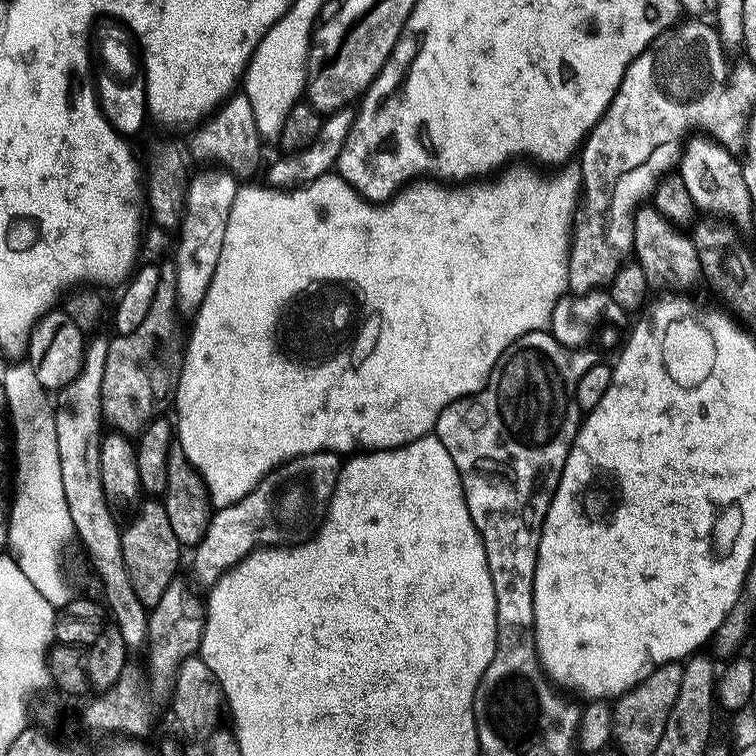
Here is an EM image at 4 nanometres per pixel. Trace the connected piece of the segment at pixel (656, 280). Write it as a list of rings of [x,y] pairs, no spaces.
[[[644,206],[637,212],[632,251],[635,263],[640,264],[642,274],[646,274],[649,289],[688,288],[695,280],[701,279],[698,250],[694,246],[691,235],[682,236],[679,232],[681,231],[669,223],[655,206]]]

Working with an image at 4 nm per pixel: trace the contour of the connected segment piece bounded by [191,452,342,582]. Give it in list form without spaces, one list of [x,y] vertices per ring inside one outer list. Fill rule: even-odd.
[[[311,452],[310,454],[299,456],[293,460],[287,460],[285,464],[275,468],[269,476],[264,476],[262,478],[262,482],[258,482],[258,486],[254,486],[254,490],[250,494],[246,494],[246,498],[242,498],[238,502],[234,502],[225,508],[215,509],[215,511],[211,513],[211,522],[209,523],[207,530],[205,530],[205,536],[201,540],[200,544],[197,545],[191,553],[193,554],[192,564],[196,567],[197,574],[200,575],[202,579],[208,580],[207,582],[215,582],[219,580],[220,575],[223,574],[223,572],[227,572],[228,569],[232,568],[236,564],[239,564],[244,557],[249,556],[249,554],[254,551],[257,551],[257,549],[261,546],[287,545],[289,543],[288,535],[290,535],[291,532],[308,532],[304,534],[315,533],[317,529],[319,529],[320,525],[324,523],[324,516],[328,512],[328,501],[332,499],[332,495],[334,494],[334,486],[338,482],[338,474],[340,473],[341,463],[341,457],[334,452]]]

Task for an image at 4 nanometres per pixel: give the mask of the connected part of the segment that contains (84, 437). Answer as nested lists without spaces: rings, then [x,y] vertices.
[[[107,339],[87,341],[84,365],[78,378],[55,393],[54,430],[58,433],[62,487],[66,493],[66,506],[70,510],[75,539],[84,543],[92,559],[92,568],[100,575],[100,582],[104,586],[102,600],[110,613],[111,623],[122,634],[122,642],[126,642],[128,649],[136,650],[143,649],[148,639],[149,609],[138,602],[138,594],[134,594],[134,586],[130,586],[130,574],[126,574],[126,562],[122,558],[122,528],[116,525],[117,513],[109,508],[102,490],[100,441],[106,428],[102,414],[102,373],[106,370],[107,349]]]

